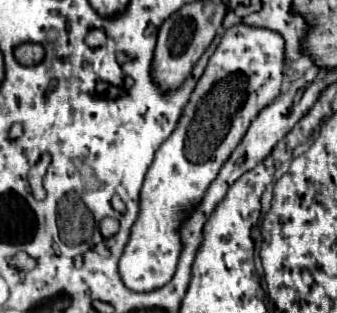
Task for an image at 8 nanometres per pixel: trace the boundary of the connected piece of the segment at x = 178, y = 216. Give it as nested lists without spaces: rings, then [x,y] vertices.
[[[233,25],[227,29],[209,59],[209,65],[199,79],[185,111],[183,117],[177,123],[177,129],[171,133],[171,137],[159,147],[155,153],[155,163],[151,163],[143,187],[141,187],[141,199],[139,199],[139,217],[135,225],[131,227],[131,237],[129,243],[125,245],[125,251],[119,259],[119,273],[123,283],[131,291],[153,291],[163,287],[165,283],[171,281],[177,261],[181,255],[181,225],[189,219],[193,209],[201,203],[201,197],[205,197],[209,185],[217,177],[216,170],[223,167],[223,161],[229,159],[233,153],[235,145],[238,145],[249,127],[249,123],[255,119],[259,109],[263,109],[267,103],[275,99],[277,89],[281,87],[283,81],[283,63],[285,63],[285,53],[283,53],[283,37],[271,29],[261,29],[261,27],[251,27],[251,25]]]

